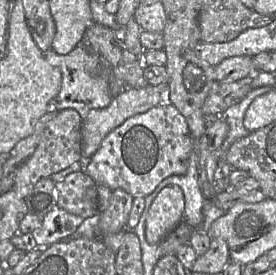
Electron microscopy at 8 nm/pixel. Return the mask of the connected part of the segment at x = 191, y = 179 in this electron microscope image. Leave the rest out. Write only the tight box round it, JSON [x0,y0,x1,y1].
[145,141,204,229]

